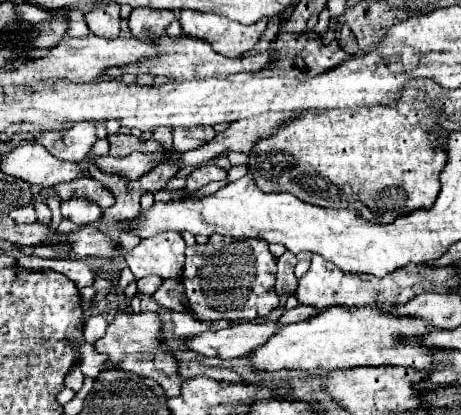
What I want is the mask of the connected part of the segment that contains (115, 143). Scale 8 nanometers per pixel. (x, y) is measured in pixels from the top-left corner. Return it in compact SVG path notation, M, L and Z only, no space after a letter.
M120 132L118 134L110 134L108 136L108 142L110 142L110 156L114 156L114 158L128 156L134 150L140 150L140 152L162 150L162 146L156 140L138 140L136 136L120 134Z

